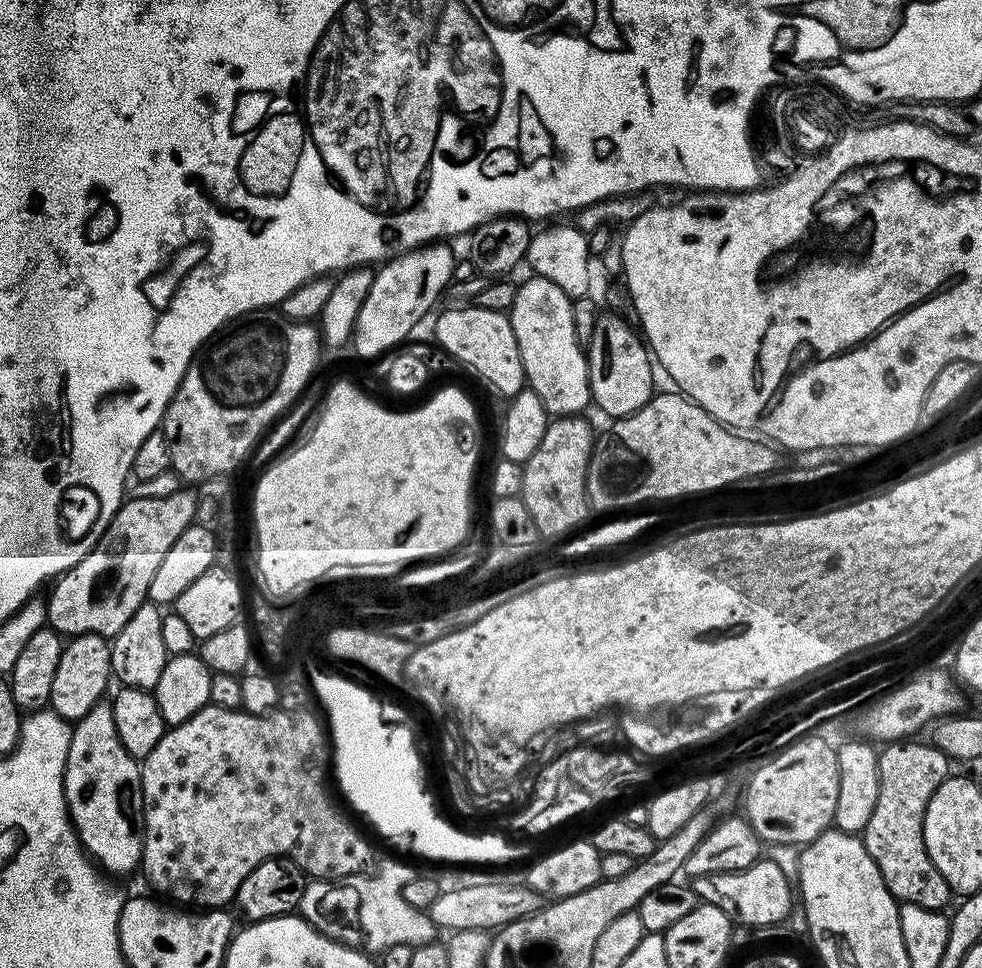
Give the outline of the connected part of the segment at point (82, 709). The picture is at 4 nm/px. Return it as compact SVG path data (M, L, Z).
M82 634L71 637L65 643L64 653L58 662L58 670L54 670L54 686L52 687L51 711L59 714L64 720L75 722L82 719L99 700L105 699L108 680L112 676L112 650L109 641L98 634Z

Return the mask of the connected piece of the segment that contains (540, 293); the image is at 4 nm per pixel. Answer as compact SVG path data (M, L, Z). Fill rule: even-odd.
M533 275L532 280L528 280L523 285L522 283L516 289L516 297L512 303L510 309L510 319L512 321L512 329L514 330L514 338L518 342L518 350L522 354L522 366L524 367L524 374L526 377L527 387L531 388L532 391L537 392L542 398L544 403L544 409L549 412L553 417L561 418L563 416L575 416L577 414L583 413L584 407L589 407L590 401L592 399L592 391L588 385L588 357L586 355L585 349L580 344L578 338L575 334L575 322L574 314L572 313L573 299L568 297L558 285L554 282L548 281L545 277Z

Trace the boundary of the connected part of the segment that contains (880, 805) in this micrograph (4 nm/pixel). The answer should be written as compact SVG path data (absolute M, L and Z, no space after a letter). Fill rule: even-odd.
M885 791L874 806L870 822L866 822L862 839L870 858L874 858L882 874L882 882L886 882L897 902L922 906L931 912L947 909L948 899L953 899L954 893L946 878L938 874L934 862L930 862L924 841L924 817L919 803L903 804L898 793Z

